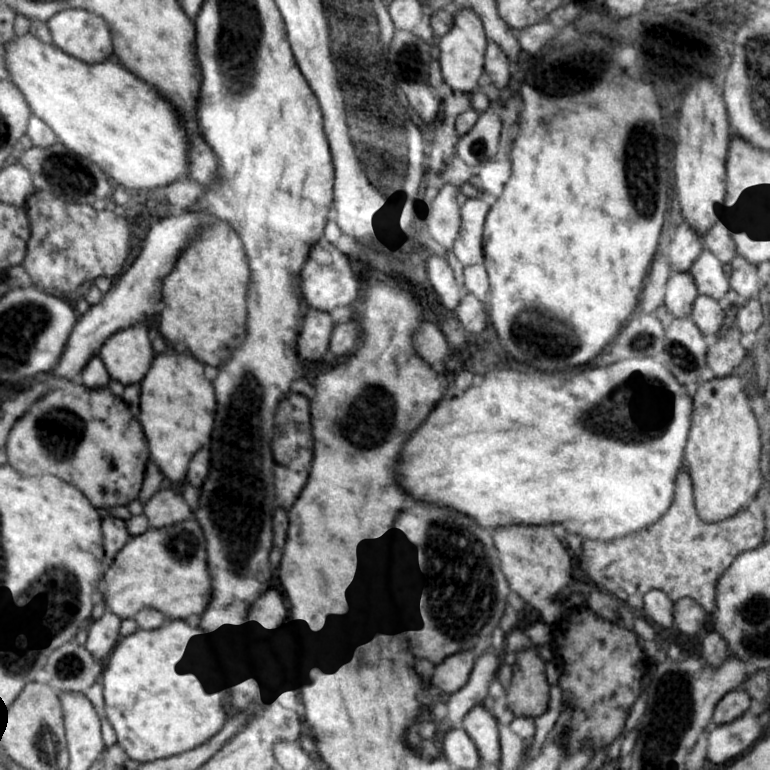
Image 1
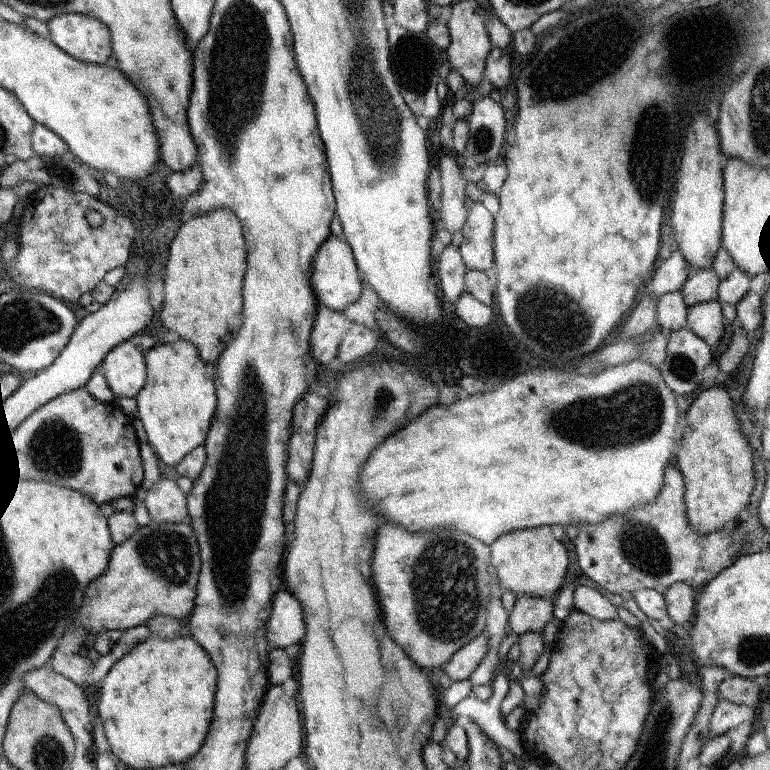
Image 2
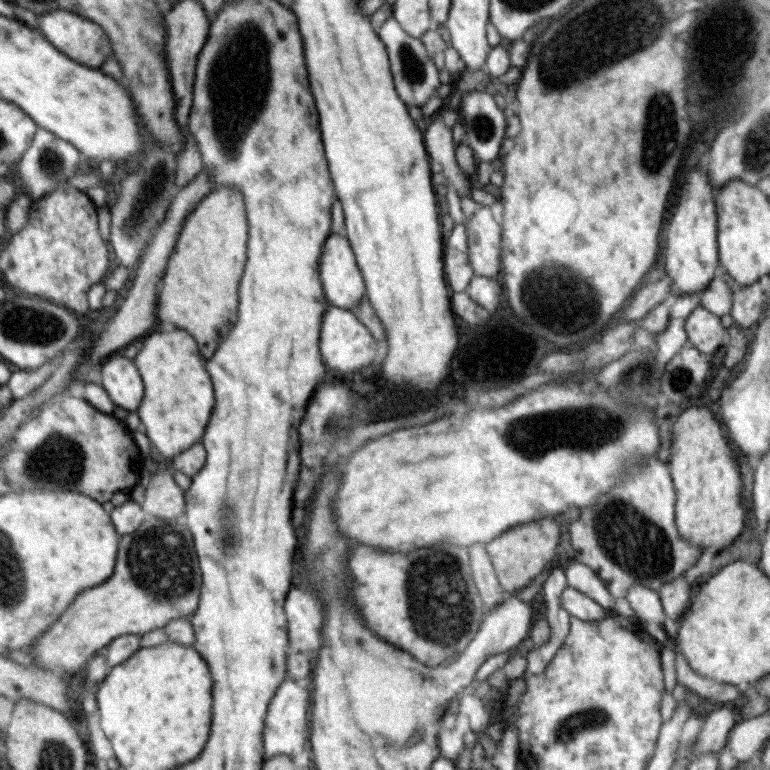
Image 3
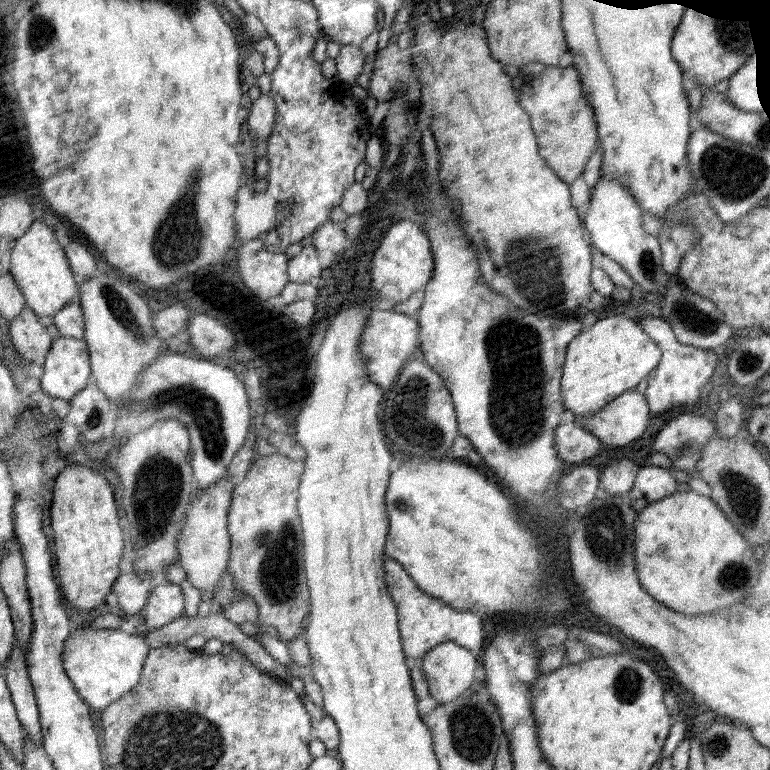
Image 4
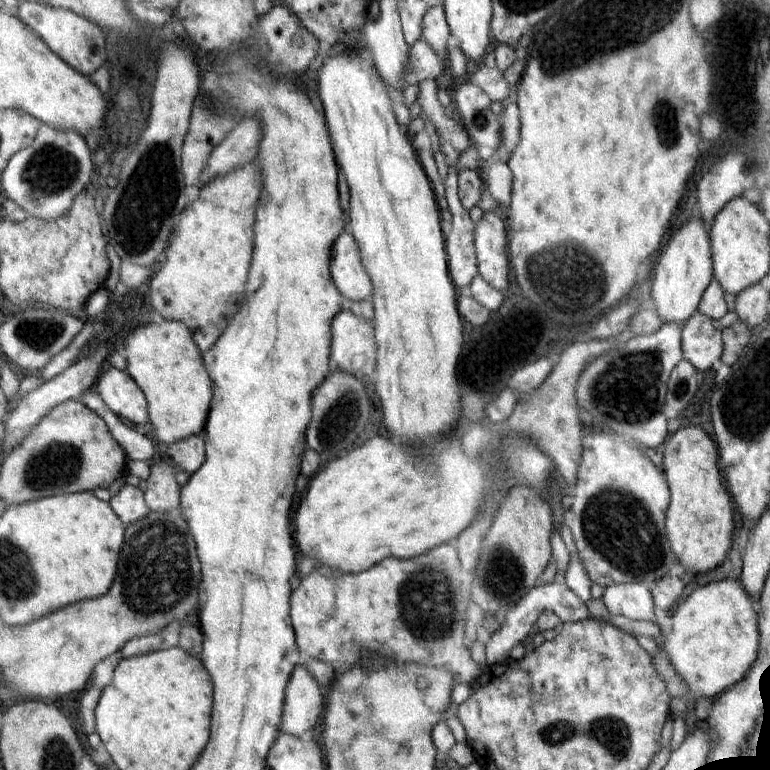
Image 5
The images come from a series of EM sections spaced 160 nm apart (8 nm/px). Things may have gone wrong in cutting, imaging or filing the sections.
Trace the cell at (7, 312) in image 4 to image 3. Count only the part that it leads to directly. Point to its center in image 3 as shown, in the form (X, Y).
(747, 310)

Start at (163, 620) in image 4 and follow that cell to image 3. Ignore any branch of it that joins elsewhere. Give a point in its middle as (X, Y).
(646, 602)

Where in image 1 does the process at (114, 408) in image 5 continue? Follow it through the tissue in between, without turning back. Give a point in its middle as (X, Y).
(128, 355)

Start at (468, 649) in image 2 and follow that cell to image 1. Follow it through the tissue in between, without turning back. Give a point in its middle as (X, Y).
(451, 675)

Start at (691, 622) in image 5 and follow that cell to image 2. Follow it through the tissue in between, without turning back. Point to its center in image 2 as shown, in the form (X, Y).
(754, 619)

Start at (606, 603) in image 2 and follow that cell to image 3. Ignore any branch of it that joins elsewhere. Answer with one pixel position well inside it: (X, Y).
(576, 603)

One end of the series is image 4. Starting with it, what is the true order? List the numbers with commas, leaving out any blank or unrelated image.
4, 5, 3, 2, 1

